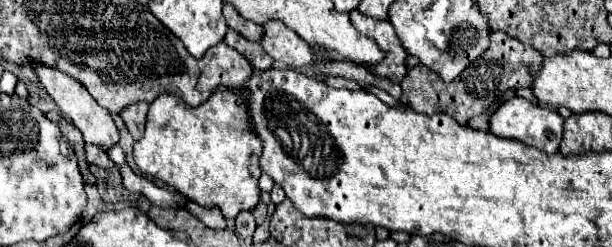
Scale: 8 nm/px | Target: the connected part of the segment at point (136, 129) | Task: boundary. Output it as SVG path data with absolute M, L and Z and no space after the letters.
M140 102L140 104L130 104L128 108L124 108L124 112L120 112L126 128L130 130L134 140L140 140L144 134L144 124L146 124L146 112L148 112L148 104Z

